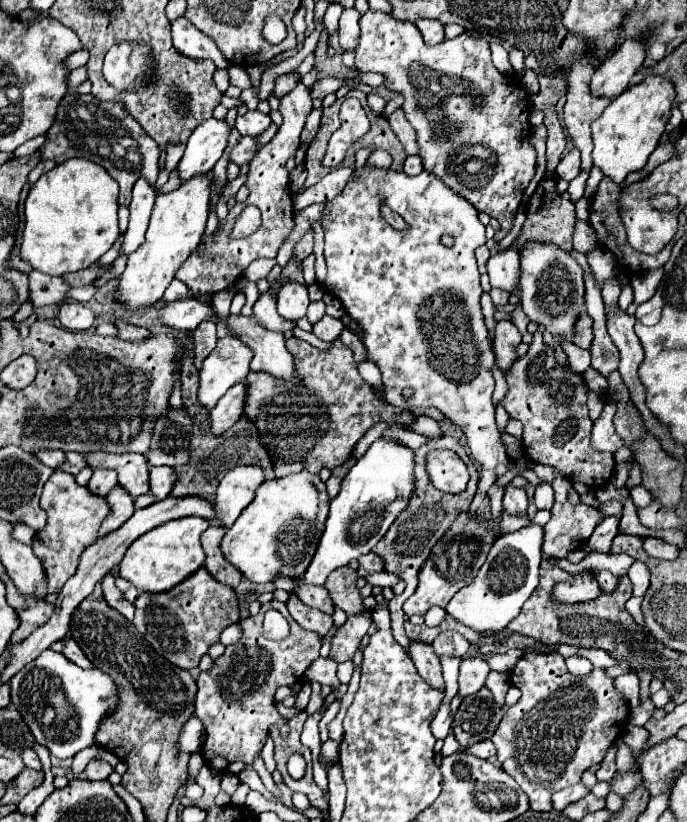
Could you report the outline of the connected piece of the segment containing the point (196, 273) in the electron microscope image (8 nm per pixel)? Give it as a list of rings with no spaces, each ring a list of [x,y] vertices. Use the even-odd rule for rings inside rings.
[[[298,83],[296,89],[292,93],[288,93],[282,101],[280,101],[280,113],[284,117],[276,137],[264,145],[260,149],[260,153],[256,153],[256,157],[250,163],[250,171],[248,171],[248,189],[250,195],[245,203],[236,203],[229,211],[224,223],[220,221],[216,231],[210,235],[202,237],[202,245],[204,245],[204,253],[198,253],[198,249],[182,263],[182,267],[176,271],[176,279],[180,279],[182,283],[186,283],[186,287],[192,291],[192,295],[200,297],[212,297],[214,293],[220,293],[228,287],[232,287],[238,277],[242,277],[242,273],[248,269],[248,265],[258,259],[258,257],[276,257],[280,245],[286,241],[286,237],[290,235],[290,231],[294,229],[294,209],[292,209],[292,197],[290,197],[290,179],[288,179],[288,171],[286,171],[286,161],[290,157],[294,157],[298,145],[300,145],[300,133],[306,121],[306,115],[312,111],[312,97],[310,91]],[[246,205],[256,205],[262,213],[262,227],[244,239],[230,239],[228,233],[232,229],[232,223]]]

